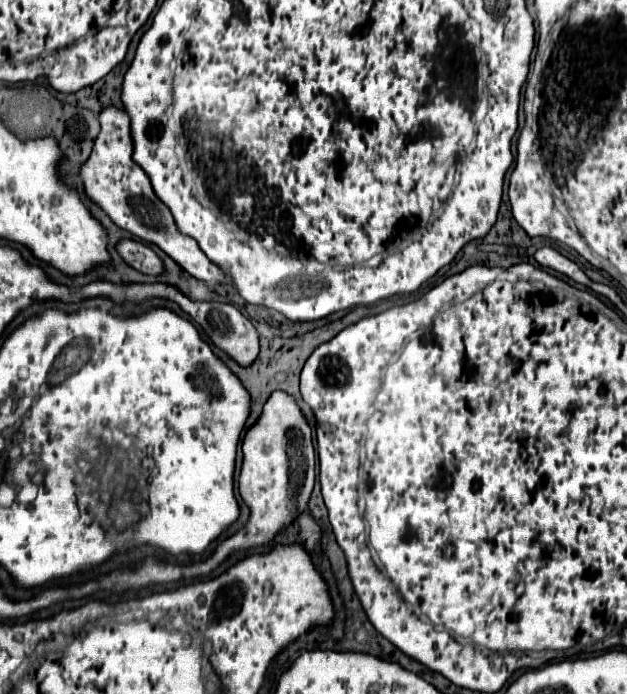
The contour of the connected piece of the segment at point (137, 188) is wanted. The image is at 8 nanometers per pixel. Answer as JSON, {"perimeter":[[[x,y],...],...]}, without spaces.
{"perimeter":[[[107,106],[99,112],[99,122],[101,122],[101,132],[95,140],[89,160],[81,168],[87,196],[97,206],[101,206],[119,228],[131,232],[143,242],[159,246],[193,278],[203,280],[207,284],[229,284],[231,278],[201,252],[197,242],[191,236],[179,232],[171,210],[155,196],[149,176],[133,162],[133,138],[131,138],[129,114],[117,106]]]}

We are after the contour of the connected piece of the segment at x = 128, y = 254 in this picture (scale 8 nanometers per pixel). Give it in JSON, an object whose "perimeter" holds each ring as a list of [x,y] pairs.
{"perimeter":[[[121,240],[117,244],[119,254],[123,256],[123,260],[133,266],[135,270],[149,274],[149,276],[159,276],[165,272],[165,266],[161,262],[161,258],[143,242],[135,242],[135,240]]]}

